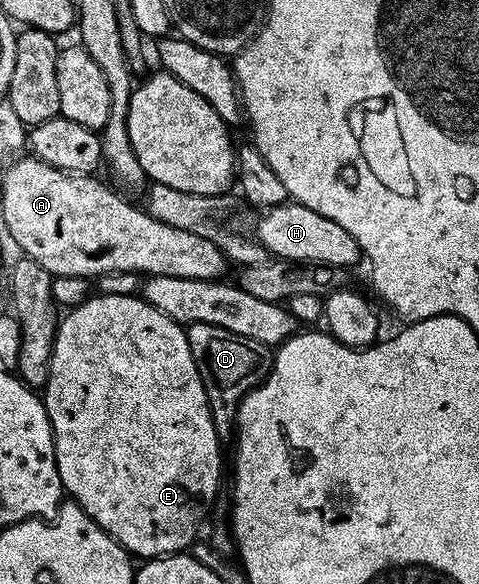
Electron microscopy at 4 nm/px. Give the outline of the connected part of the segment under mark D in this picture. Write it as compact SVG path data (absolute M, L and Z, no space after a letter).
M204 322L189 324L186 336L193 360L204 381L217 443L224 451L231 450L237 442L238 406L243 396L269 375L273 368L273 352L261 342Z

